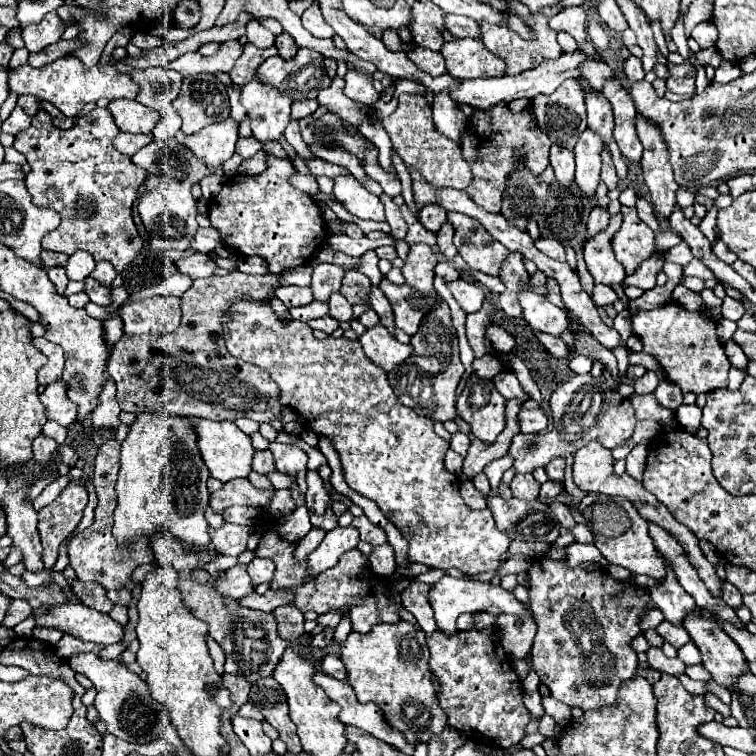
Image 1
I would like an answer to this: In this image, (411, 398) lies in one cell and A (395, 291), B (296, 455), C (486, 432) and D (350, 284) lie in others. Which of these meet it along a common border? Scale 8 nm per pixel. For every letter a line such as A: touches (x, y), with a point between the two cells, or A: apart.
A: touches (424, 316)
B: apart
C: touches (455, 406)
D: apart

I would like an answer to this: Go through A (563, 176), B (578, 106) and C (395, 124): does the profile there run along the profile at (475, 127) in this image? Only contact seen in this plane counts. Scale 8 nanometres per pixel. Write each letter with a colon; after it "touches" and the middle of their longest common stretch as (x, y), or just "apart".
A: touches (549, 153)
B: touches (544, 132)
C: touches (466, 163)

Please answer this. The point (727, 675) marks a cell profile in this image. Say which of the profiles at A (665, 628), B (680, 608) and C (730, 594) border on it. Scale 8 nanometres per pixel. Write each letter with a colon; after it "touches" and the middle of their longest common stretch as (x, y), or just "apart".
A: touches (687, 632)
B: touches (688, 616)
C: apart

